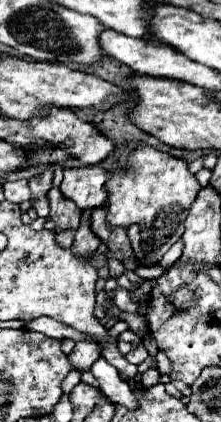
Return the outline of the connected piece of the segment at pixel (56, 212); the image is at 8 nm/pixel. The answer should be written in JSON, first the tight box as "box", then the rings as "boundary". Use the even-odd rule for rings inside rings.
{"box":[47,187,81,247],"boundary":[[[51,187],[47,197],[49,197],[49,207],[51,207],[49,219],[57,225],[55,227],[57,243],[61,247],[71,247],[75,231],[77,231],[79,221],[81,221],[81,211],[77,209],[77,205],[73,205],[73,201],[61,197],[57,187]]]}

